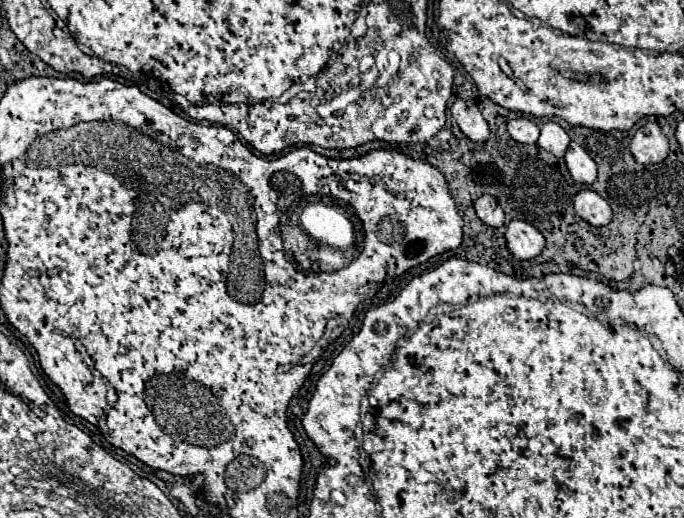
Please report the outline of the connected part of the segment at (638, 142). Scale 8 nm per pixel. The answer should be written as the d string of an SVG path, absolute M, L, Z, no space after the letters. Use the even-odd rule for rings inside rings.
M646 122L636 130L630 152L640 164L658 164L668 156L668 138L662 134L658 122Z

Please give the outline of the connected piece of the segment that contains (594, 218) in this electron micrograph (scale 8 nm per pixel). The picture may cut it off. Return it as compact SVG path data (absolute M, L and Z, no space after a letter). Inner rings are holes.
M592 188L576 194L574 210L584 222L588 222L592 226L606 226L612 220L612 210L610 210L608 202L602 196L598 196Z

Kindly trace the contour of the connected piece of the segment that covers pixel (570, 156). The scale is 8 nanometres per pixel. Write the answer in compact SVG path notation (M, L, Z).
M570 142L564 160L566 160L570 176L576 182L582 182L582 184L594 184L596 182L596 162L590 158L590 154L580 144Z

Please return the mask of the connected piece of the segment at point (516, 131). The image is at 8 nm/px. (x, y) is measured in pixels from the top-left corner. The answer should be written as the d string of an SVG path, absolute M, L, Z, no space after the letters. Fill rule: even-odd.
M530 118L510 120L506 130L508 130L510 138L520 142L520 144L534 144L538 140L538 134L540 134L540 128Z

